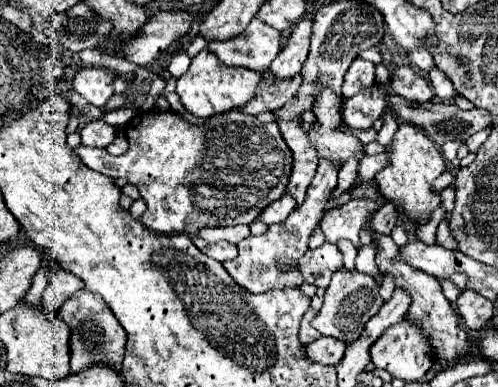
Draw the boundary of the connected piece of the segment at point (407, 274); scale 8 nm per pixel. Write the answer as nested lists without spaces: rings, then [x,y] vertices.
[[[372,218],[364,224],[364,228],[372,234],[372,244],[376,244],[376,264],[382,276],[392,276],[394,284],[398,288],[402,288],[410,298],[412,304],[408,308],[408,320],[412,324],[416,324],[422,334],[428,338],[428,344],[432,348],[432,360],[434,364],[438,364],[440,368],[452,368],[458,362],[464,362],[472,356],[472,340],[468,336],[468,332],[462,328],[460,316],[456,314],[452,302],[448,302],[448,298],[442,292],[442,286],[438,282],[438,278],[434,278],[432,274],[426,274],[422,270],[416,270],[414,266],[410,266],[406,260],[400,258],[400,250],[402,246],[398,246],[390,234],[380,234],[372,228]]]

